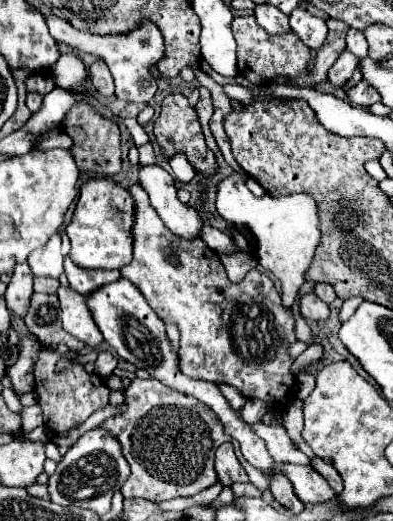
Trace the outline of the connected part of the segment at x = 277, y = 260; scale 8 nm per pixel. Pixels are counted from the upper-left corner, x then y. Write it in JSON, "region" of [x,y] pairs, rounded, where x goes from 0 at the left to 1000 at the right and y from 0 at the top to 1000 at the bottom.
{"region":[[[593,332],[552,351],[552,405],[567,420],[593,428],[618,428],[644,447],[649,497],[715,539],[720,551],[720,589],[735,593],[751,578],[761,551],[776,543],[771,524],[796,501],[796,482],[812,466],[812,432],[807,432],[807,390],[786,374],[730,374],[730,378],[649,378],[628,363],[628,336]]]}

